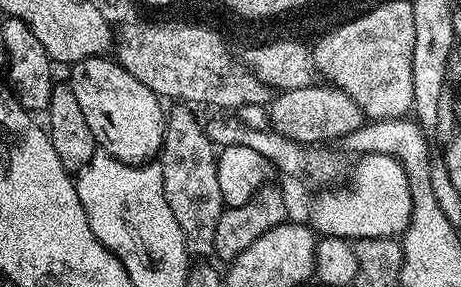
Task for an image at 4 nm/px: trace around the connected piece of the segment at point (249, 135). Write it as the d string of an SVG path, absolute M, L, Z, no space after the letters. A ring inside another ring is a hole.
M236 116L214 118L210 122L208 120L204 127L206 136L216 146L223 148L228 145L240 145L256 150L258 154L269 161L277 173L279 171L284 175L282 181L280 181L280 187L284 198L286 217L293 223L305 223L310 219L313 195L311 192L308 194L310 190L307 184L308 177L314 182L324 182L323 184L326 184L338 172L338 158L334 153L328 151L328 148L300 144L271 128L264 130L250 128Z

